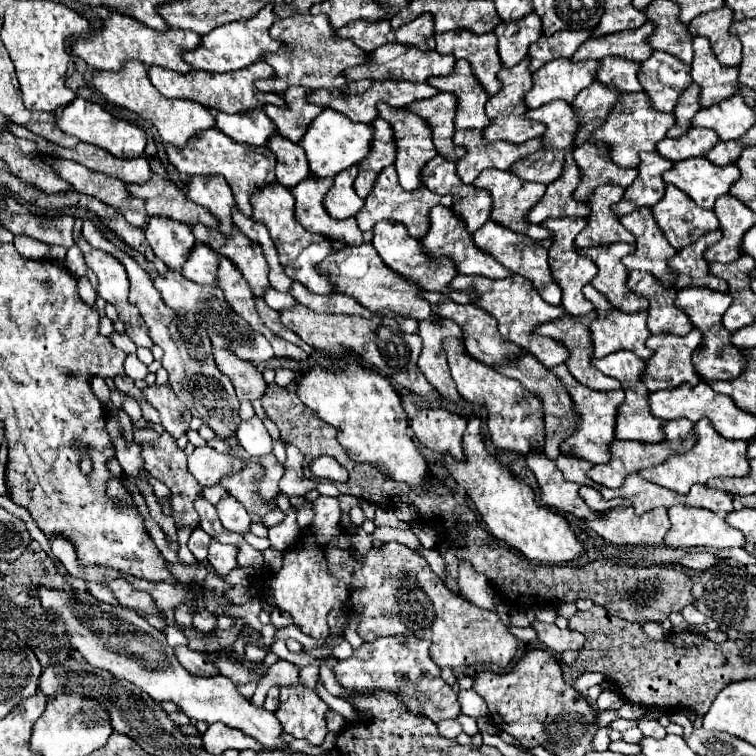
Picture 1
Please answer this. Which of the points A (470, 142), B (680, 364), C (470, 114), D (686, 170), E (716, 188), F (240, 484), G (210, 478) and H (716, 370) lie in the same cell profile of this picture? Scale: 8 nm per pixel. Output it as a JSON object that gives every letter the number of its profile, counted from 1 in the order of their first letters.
{"A":1,"B":2,"C":3,"D":4,"E":4,"F":5,"G":6,"H":7}

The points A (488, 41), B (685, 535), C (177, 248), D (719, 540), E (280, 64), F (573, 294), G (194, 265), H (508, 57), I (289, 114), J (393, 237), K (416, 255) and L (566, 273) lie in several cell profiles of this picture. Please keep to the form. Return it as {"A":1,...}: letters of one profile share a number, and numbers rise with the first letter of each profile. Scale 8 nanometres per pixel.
{"A":1,"B":2,"C":3,"D":2,"E":4,"F":5,"G":6,"H":7,"I":8,"J":9,"K":9,"L":5}

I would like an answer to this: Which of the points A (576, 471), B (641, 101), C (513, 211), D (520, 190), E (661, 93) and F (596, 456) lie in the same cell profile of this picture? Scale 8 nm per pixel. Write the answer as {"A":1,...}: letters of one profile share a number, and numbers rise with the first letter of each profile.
{"A":1,"B":2,"C":3,"D":3,"E":4,"F":5}

